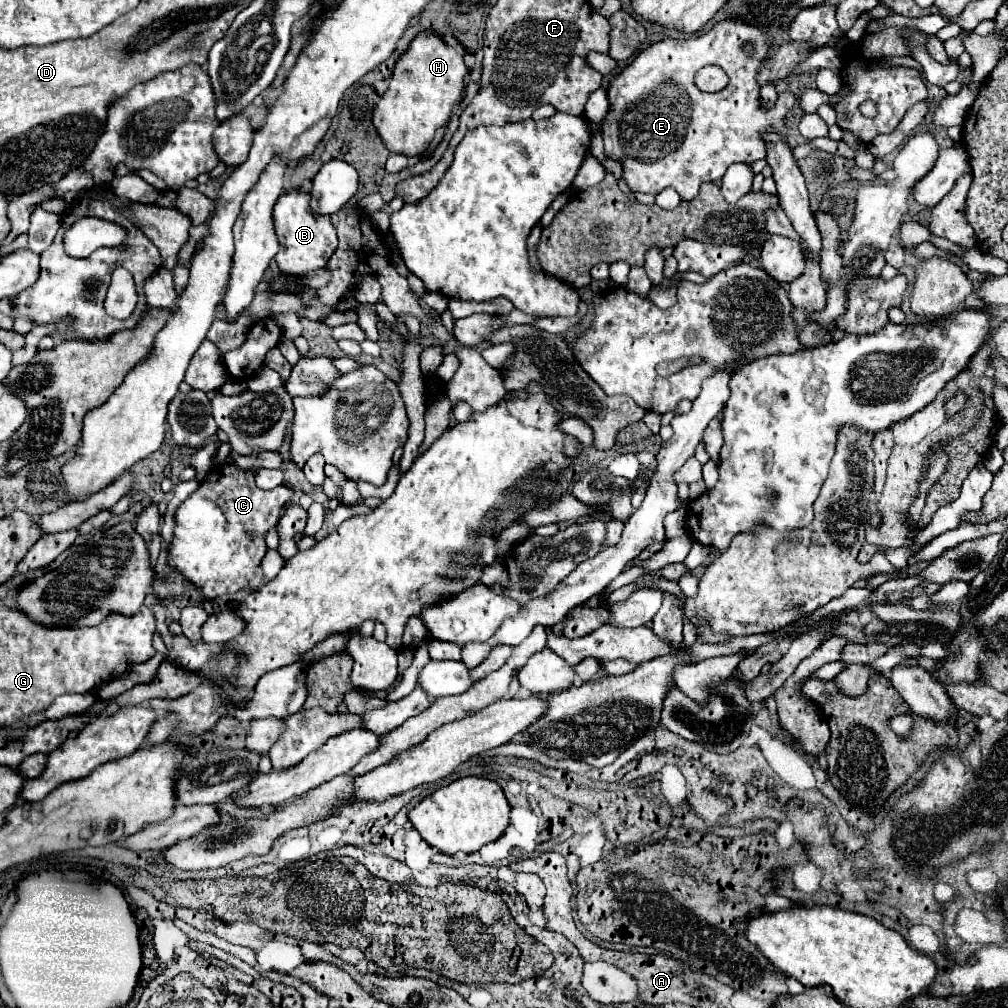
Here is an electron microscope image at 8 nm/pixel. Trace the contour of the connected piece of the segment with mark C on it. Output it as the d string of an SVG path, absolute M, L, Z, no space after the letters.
M216 464L212 472L200 482L200 488L184 500L174 514L174 536L168 550L168 566L178 570L188 582L192 582L202 600L214 600L222 594L238 592L238 590L256 590L262 584L262 568L260 562L266 554L264 534L278 524L282 508L292 500L292 490L286 486L278 486L274 490L260 490L254 484L254 472L242 472L232 464Z

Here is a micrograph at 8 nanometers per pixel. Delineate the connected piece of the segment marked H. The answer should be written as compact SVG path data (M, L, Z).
M432 32L418 34L410 48L398 58L390 86L372 112L372 124L384 146L404 156L422 154L432 144L438 128L446 126L454 104L462 98L466 72L462 54L444 44L440 36Z

